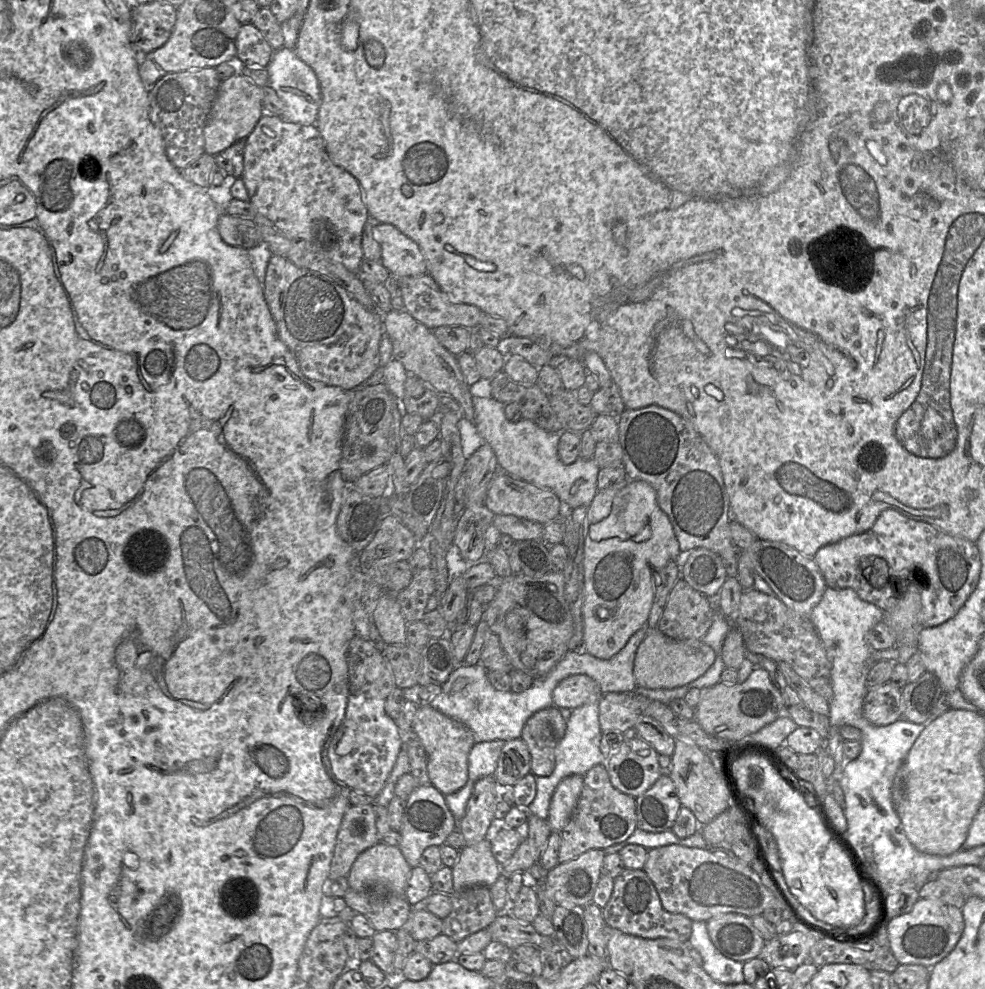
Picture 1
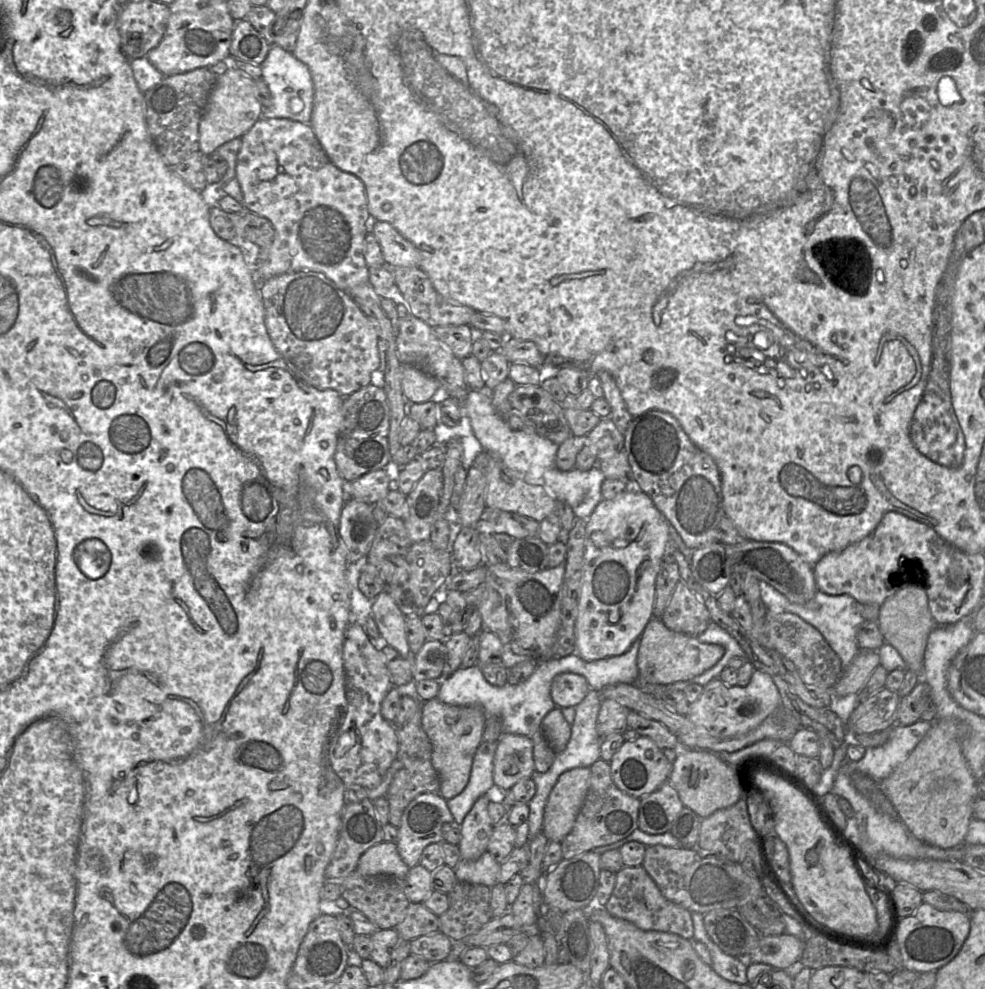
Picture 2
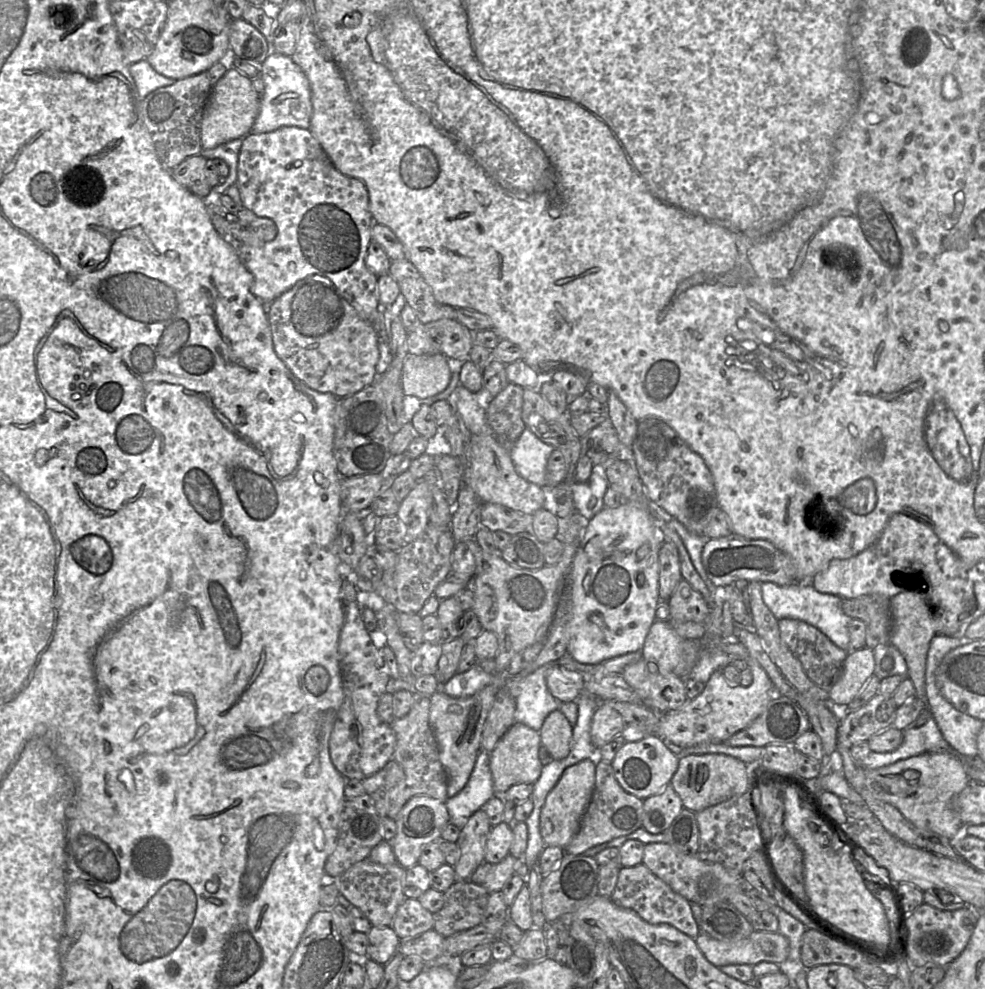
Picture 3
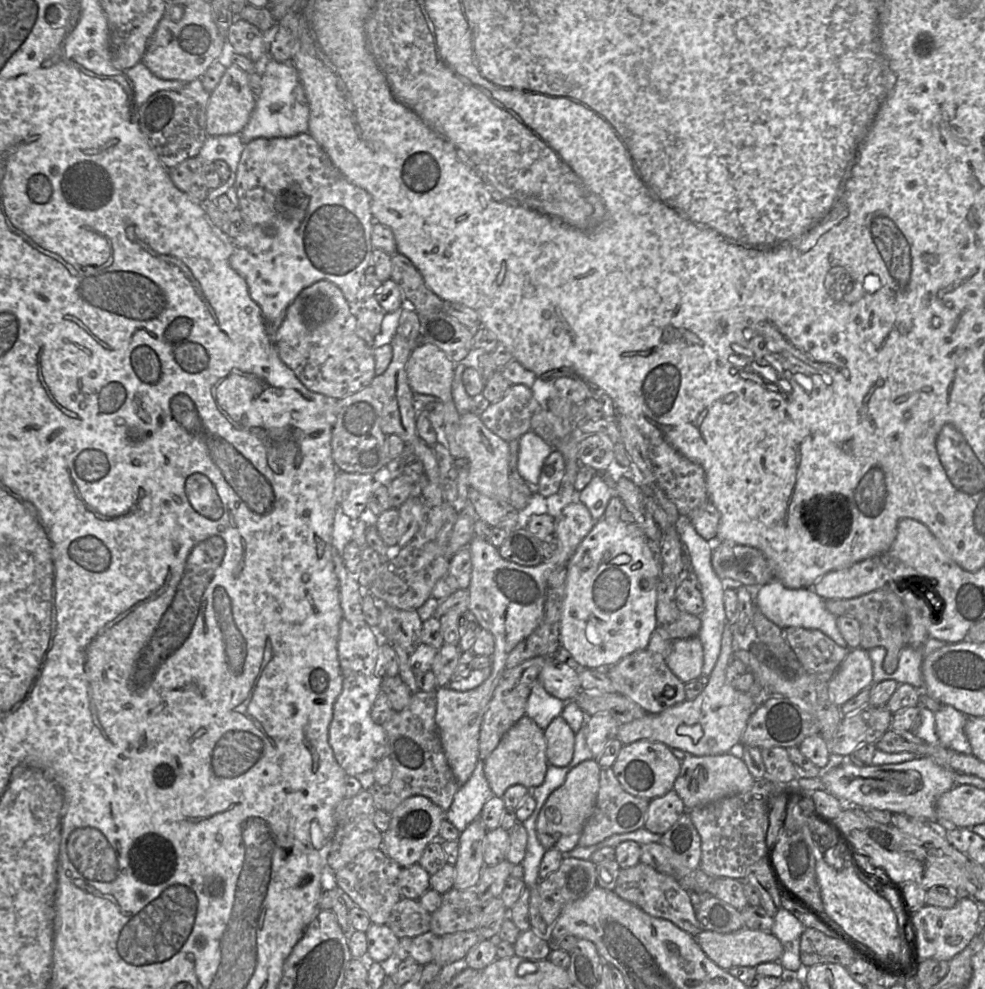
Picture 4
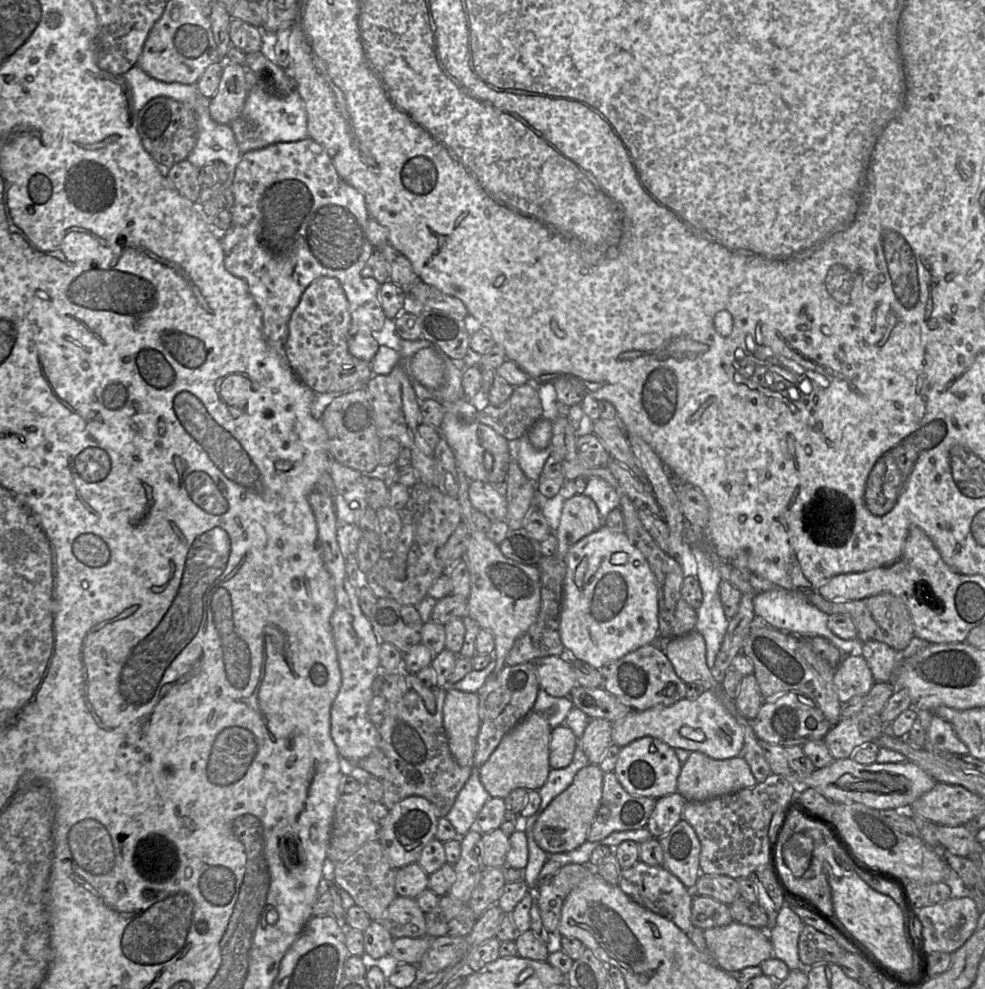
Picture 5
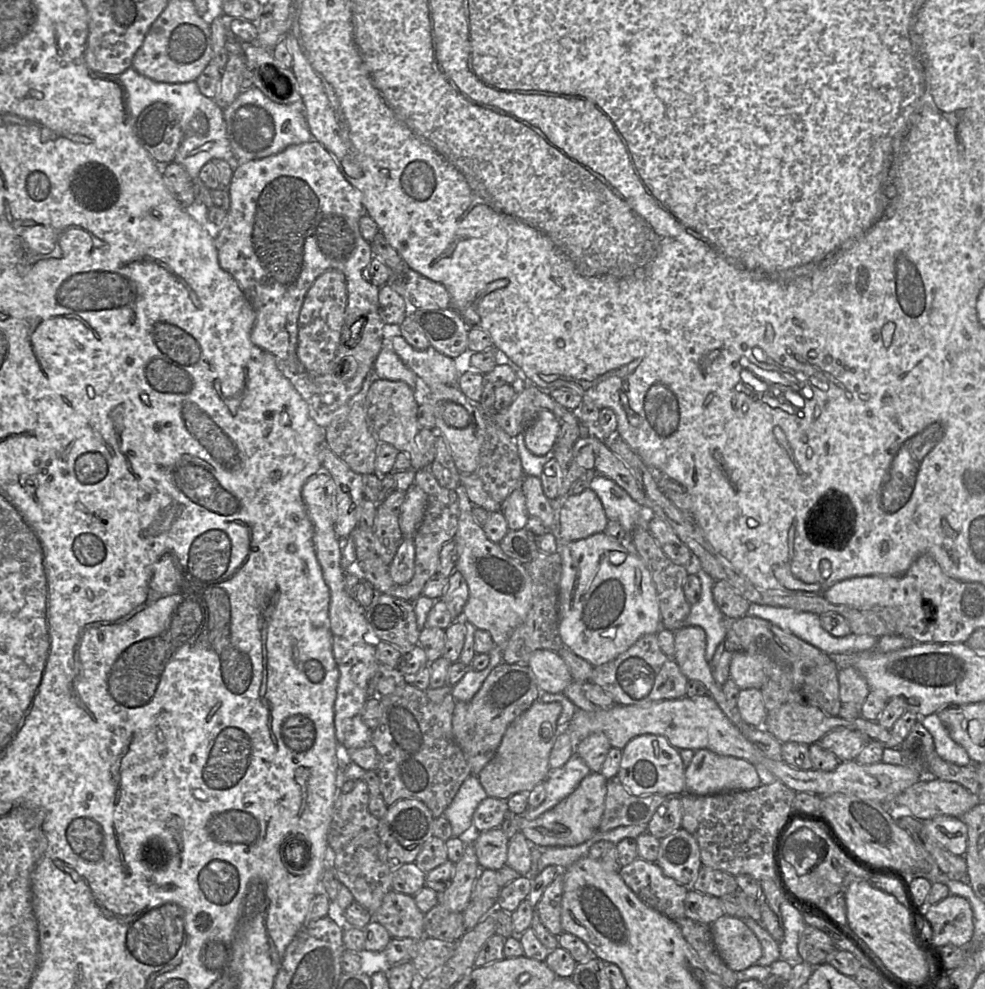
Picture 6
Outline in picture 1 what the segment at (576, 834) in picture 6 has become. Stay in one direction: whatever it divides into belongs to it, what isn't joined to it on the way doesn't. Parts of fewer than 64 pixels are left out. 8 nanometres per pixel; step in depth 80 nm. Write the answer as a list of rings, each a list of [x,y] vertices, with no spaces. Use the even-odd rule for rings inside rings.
[[[570,775],[557,785],[551,798],[547,822],[552,832],[561,832],[568,824],[583,787],[583,776]]]

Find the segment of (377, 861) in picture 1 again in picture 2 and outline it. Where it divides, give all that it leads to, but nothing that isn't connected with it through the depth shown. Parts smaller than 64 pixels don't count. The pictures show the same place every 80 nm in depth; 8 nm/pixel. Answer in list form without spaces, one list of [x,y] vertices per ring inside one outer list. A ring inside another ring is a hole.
[[[382,841],[362,854],[355,871],[362,875],[384,874],[404,880],[409,869],[401,859],[396,844]]]

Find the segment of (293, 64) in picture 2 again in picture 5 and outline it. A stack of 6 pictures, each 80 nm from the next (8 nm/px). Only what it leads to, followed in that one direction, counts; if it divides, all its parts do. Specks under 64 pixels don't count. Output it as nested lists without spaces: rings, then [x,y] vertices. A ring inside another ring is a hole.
[[[259,89],[250,90],[241,114],[230,127],[242,155],[275,143],[295,142],[309,136],[303,100],[296,89],[284,99],[273,98]]]

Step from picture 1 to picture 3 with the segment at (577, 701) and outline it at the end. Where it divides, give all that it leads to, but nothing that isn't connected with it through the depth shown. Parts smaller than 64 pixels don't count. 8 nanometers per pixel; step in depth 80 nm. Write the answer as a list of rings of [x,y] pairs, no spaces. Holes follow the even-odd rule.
[[[559,664],[548,669],[546,684],[551,695],[560,703],[577,701],[585,692],[585,676]]]

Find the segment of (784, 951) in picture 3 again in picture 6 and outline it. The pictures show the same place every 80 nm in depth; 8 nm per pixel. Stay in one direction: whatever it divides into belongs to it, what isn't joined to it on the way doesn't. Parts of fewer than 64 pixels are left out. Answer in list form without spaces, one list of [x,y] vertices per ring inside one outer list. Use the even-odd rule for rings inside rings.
[[[723,915],[711,925],[717,953],[734,972],[745,970],[761,958],[762,946],[743,920]]]

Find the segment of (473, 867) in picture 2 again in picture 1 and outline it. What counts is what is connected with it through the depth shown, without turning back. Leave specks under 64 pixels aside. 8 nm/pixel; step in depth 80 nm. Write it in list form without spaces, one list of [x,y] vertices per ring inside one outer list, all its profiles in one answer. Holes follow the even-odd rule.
[[[491,836],[473,845],[465,845],[452,867],[453,891],[474,886],[493,885],[501,875],[501,865],[491,851]]]

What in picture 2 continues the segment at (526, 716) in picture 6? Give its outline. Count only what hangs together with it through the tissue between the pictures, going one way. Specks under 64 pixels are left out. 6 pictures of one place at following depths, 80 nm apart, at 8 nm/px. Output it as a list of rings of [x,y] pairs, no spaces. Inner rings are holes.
[[[503,733],[497,741],[493,760],[493,780],[497,795],[510,789],[520,780],[531,778],[535,772],[531,738]]]

